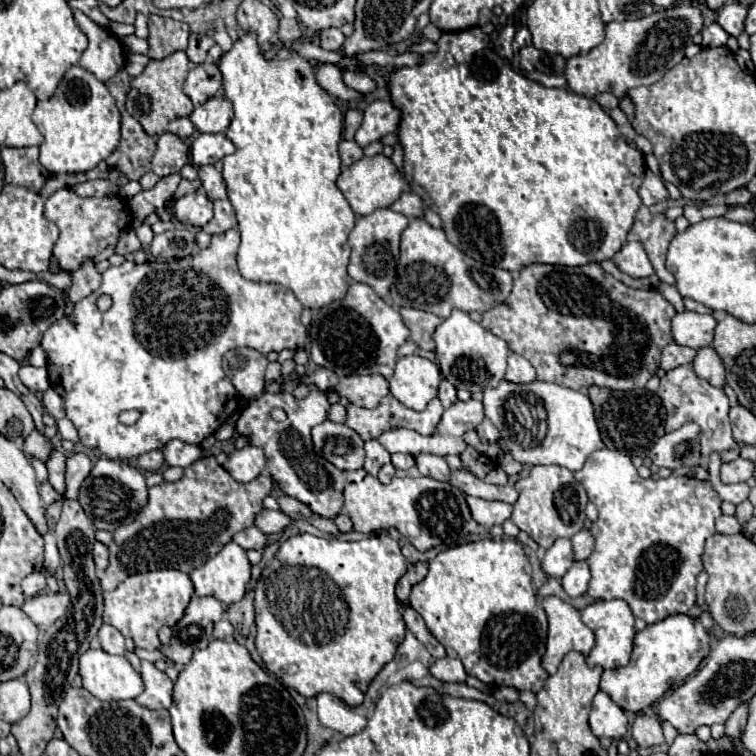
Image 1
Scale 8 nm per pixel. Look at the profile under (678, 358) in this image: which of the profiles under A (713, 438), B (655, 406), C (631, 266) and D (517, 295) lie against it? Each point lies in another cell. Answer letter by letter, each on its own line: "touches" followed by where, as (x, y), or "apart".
A: touches (678, 366)
B: apart
C: apart
D: touches (661, 351)

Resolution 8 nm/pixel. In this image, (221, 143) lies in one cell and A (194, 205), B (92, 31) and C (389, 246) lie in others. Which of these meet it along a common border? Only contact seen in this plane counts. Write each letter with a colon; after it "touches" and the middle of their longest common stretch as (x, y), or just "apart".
A: apart
B: apart
C: apart

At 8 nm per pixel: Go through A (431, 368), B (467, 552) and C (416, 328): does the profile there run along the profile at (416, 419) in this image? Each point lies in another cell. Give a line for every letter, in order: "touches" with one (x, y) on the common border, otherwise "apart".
A: touches (408, 406)
B: apart
C: apart

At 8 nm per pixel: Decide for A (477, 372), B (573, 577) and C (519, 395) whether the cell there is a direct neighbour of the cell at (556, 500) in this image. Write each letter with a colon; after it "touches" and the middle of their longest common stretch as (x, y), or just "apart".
A: apart
B: apart
C: touches (554, 464)

